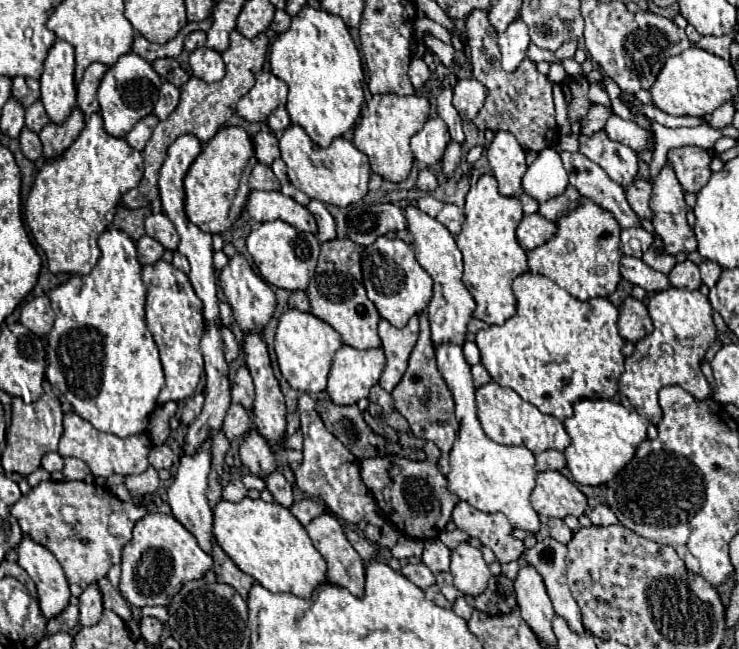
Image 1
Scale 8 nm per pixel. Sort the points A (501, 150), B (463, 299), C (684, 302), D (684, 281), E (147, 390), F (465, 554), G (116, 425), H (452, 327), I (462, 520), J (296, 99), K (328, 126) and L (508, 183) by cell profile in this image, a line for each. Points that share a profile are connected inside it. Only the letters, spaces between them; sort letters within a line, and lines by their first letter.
A L
B H
C
D
E G
F
I
J K

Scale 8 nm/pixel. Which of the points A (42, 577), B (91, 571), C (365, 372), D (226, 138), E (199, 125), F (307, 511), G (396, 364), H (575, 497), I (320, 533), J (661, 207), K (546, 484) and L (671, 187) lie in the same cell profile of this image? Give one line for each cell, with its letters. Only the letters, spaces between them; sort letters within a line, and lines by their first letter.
A
B
C
D
E
F
G
H K
I
J L

